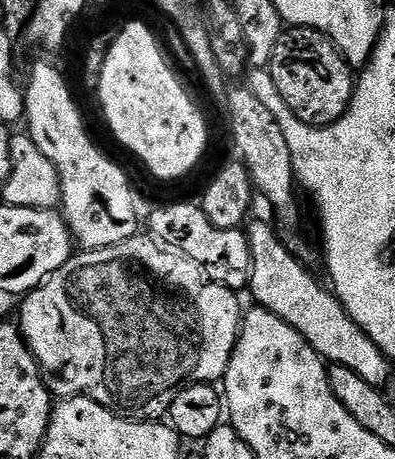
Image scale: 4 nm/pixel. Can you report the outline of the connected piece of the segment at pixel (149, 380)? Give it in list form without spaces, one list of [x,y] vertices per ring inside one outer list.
[[[135,236],[108,248],[75,253],[52,277],[47,278],[41,286],[31,290],[21,299],[22,307],[18,310],[16,325],[22,331],[22,339],[34,353],[34,358],[42,369],[42,378],[55,399],[90,398],[93,402],[99,402],[101,406],[106,406],[114,413],[131,420],[162,420],[169,415],[170,402],[183,386],[218,384],[225,379],[244,317],[244,306],[238,303],[238,298],[239,295],[227,286],[211,282],[206,273],[192,260],[159,244],[149,236]]]

